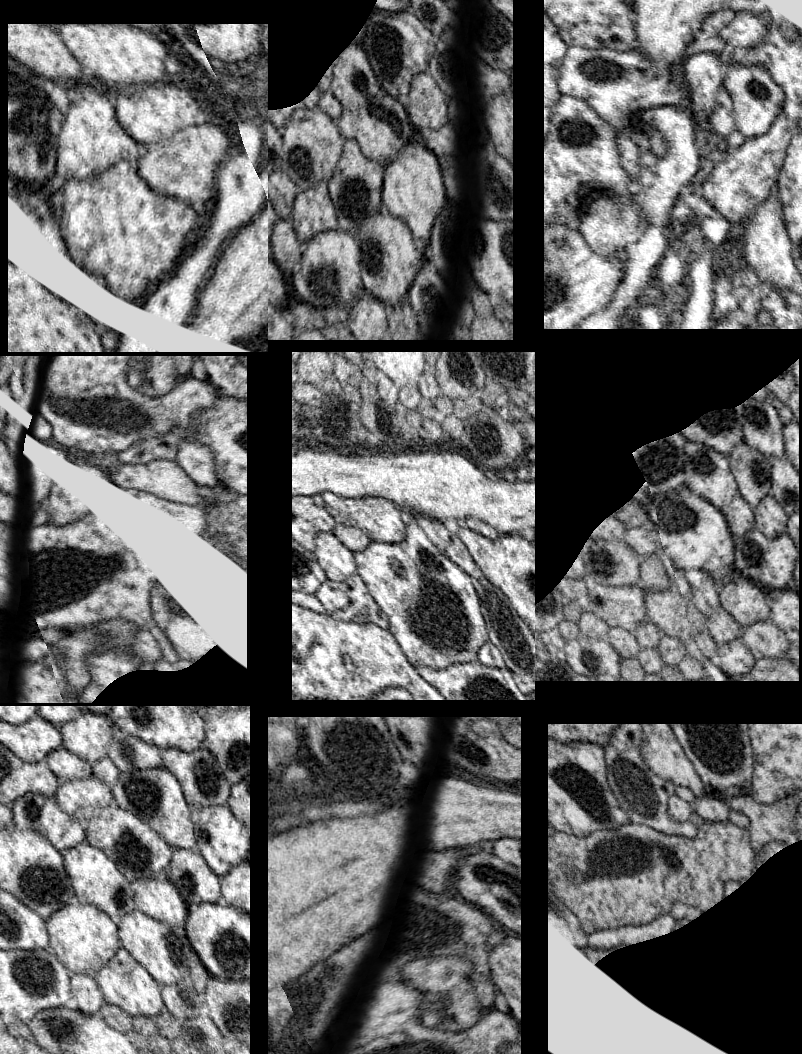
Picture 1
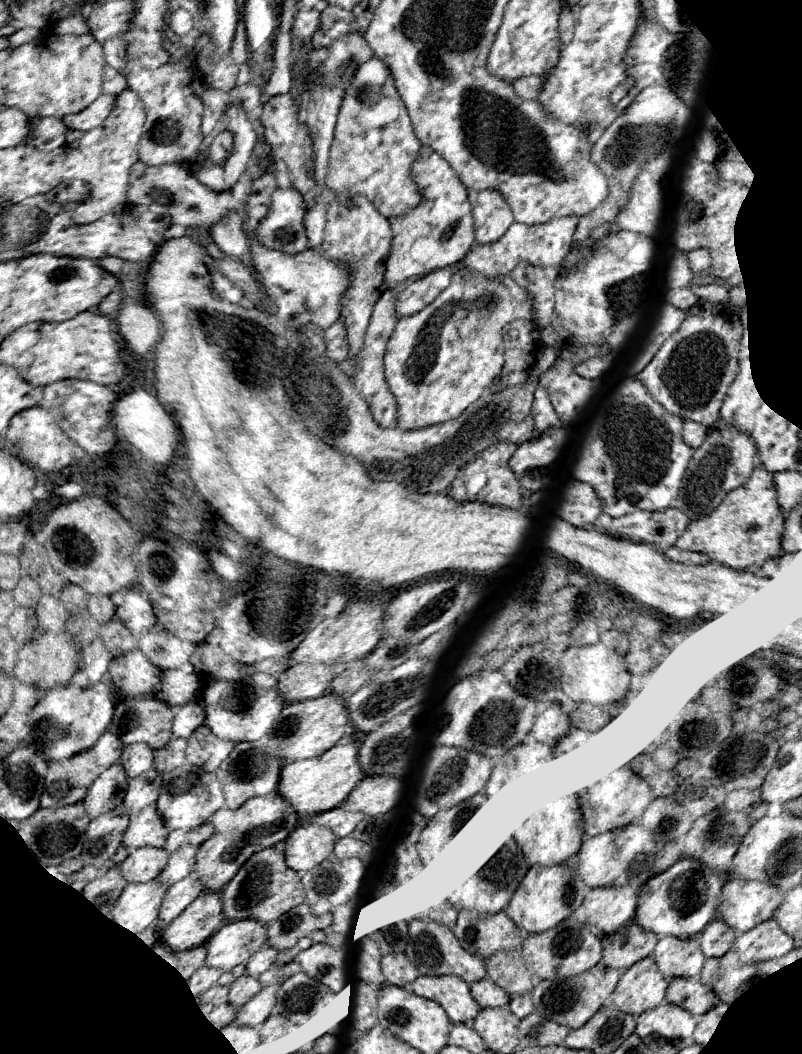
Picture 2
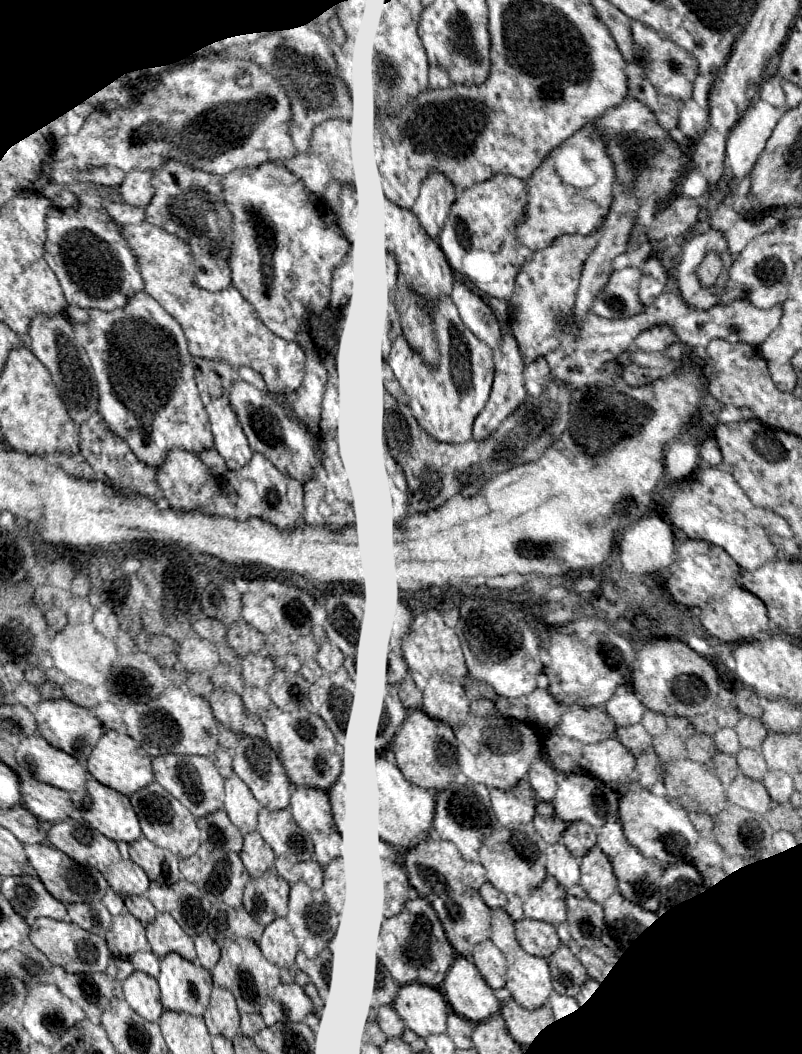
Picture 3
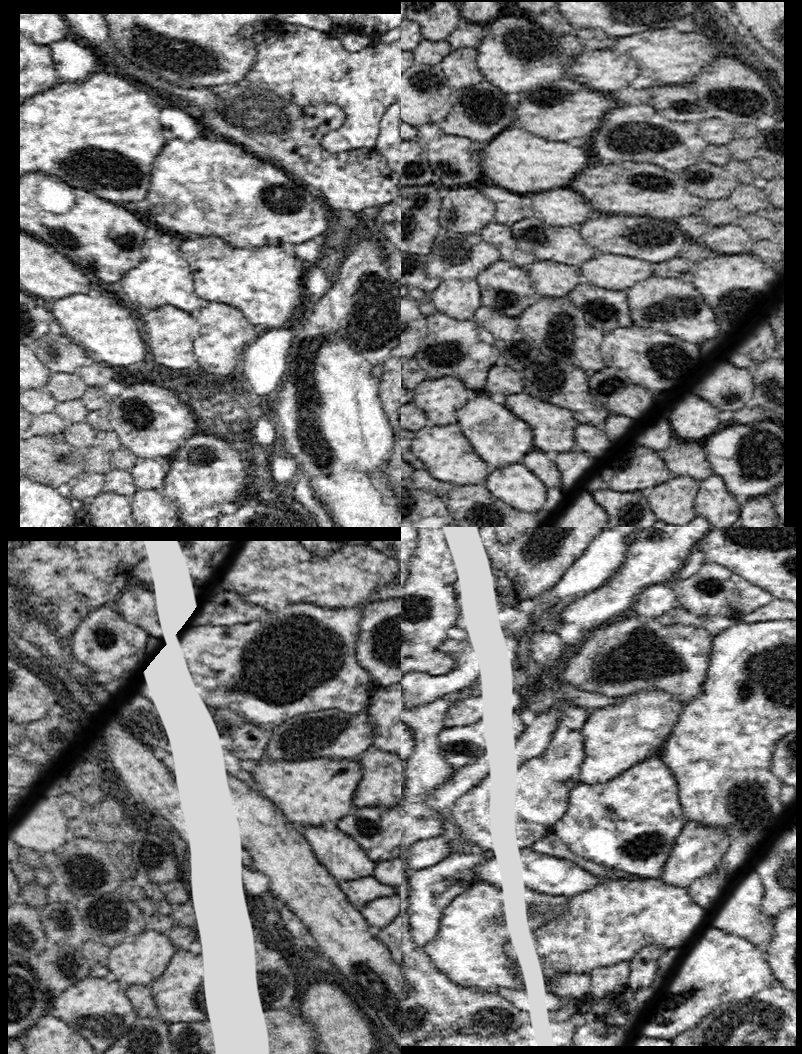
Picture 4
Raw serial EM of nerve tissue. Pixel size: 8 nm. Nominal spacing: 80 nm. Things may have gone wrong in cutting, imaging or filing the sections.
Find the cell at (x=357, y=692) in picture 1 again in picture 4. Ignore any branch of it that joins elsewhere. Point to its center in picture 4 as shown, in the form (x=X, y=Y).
(x=269, y=570)

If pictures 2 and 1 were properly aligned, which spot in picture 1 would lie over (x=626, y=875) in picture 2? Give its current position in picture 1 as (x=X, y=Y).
(x=168, y=935)

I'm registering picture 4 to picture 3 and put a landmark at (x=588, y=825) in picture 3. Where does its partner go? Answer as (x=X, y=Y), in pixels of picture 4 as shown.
(x=413, y=22)

